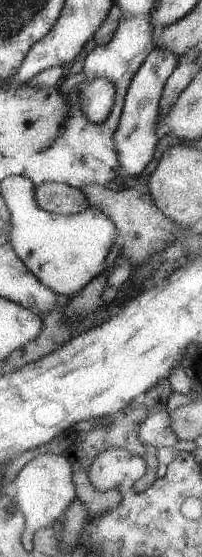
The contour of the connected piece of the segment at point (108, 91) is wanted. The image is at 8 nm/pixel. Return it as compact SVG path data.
M108 77L84 83L79 92L79 115L95 123L105 121L117 103L117 86Z

